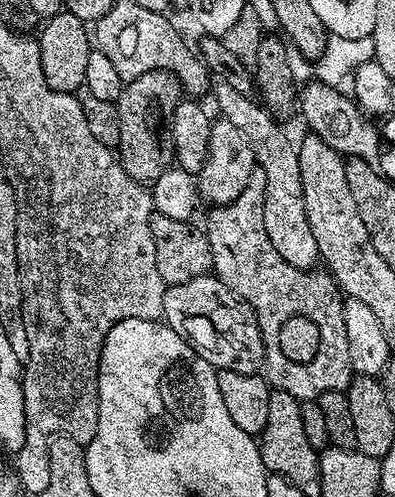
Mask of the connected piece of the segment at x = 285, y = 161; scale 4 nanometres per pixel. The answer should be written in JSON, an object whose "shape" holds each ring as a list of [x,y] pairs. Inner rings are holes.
{"shape":[[[223,82],[214,85],[214,94],[220,117],[242,131],[248,146],[251,147],[256,167],[263,170],[263,224],[272,248],[289,265],[305,271],[314,269],[320,261],[318,242],[311,234],[311,224],[307,222],[302,174],[294,141],[292,144],[288,134],[282,129],[284,127],[256,99],[241,94],[239,90]]]}

